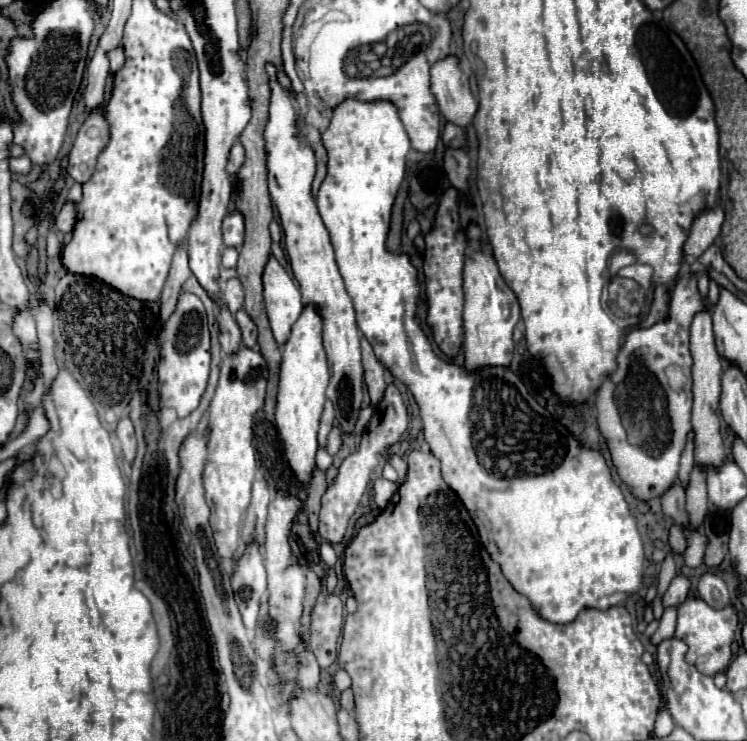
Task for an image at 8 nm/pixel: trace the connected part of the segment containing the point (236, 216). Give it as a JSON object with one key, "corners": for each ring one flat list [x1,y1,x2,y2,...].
{"corners":[[240,212,228,214,222,222,224,232,224,244,230,248,238,248,244,244,244,218]]}

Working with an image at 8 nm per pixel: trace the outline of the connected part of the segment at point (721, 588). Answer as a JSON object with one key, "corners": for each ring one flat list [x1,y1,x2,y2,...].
{"corners":[[704,574,698,582,698,596,712,608,720,610,730,604,730,594,724,580,716,574]]}

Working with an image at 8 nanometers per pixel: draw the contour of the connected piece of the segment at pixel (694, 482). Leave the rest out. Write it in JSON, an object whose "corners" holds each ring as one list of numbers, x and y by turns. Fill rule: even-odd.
{"corners":[[694,468,690,476,690,486,686,488,686,510,690,514,690,528,698,528,706,516,706,472]]}

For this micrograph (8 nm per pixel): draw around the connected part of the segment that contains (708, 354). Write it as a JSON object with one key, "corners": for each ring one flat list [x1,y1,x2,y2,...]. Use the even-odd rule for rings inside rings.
{"corners":[[702,310,694,316,692,332,690,332,690,352,694,358,692,366,692,430,694,430,694,462,700,462,704,470,716,468,724,464,724,444,720,434,720,418,718,418,718,402,720,402,720,378,722,378,722,360,714,346,714,330,712,330,712,314]]}

